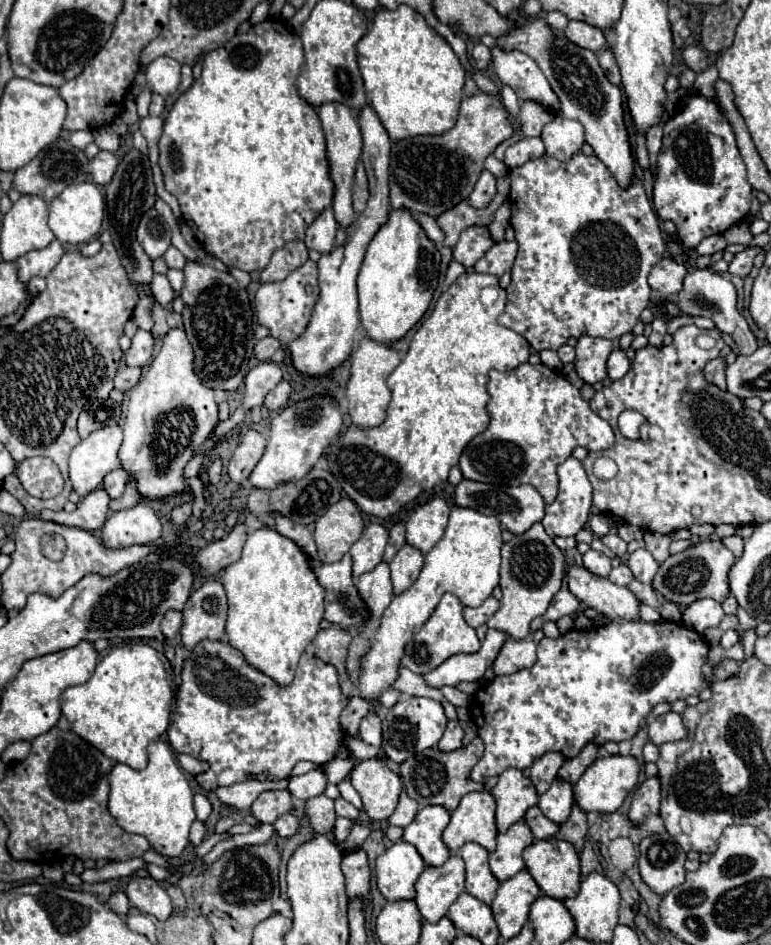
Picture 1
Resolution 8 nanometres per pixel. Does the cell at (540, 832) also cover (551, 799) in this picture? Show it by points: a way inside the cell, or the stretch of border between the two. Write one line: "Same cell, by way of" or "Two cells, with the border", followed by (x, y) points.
Two cells, with the border (538, 806), (539, 809), (541, 809), (541, 811), (545, 814), (545, 817), (548, 817), (549, 819), (551, 819), (551, 821), (558, 823), (560, 826)

